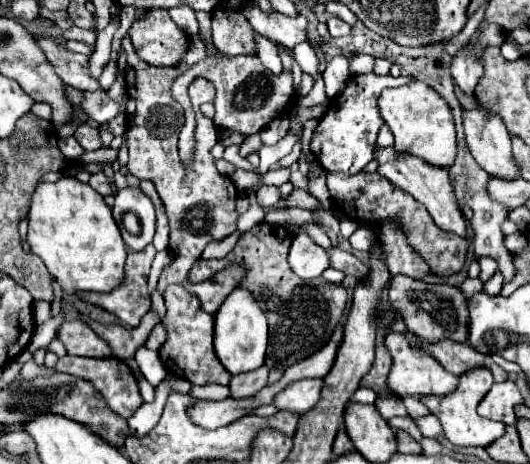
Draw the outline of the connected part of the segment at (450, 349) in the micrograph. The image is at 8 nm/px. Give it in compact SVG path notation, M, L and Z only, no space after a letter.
M404 332L404 336L412 342L414 348L420 352L426 352L426 356L432 356L446 368L448 372L460 376L470 368L484 366L484 356L480 352L474 352L466 342L454 342L454 340L440 340L440 342L428 342L420 336L414 336L412 332Z

